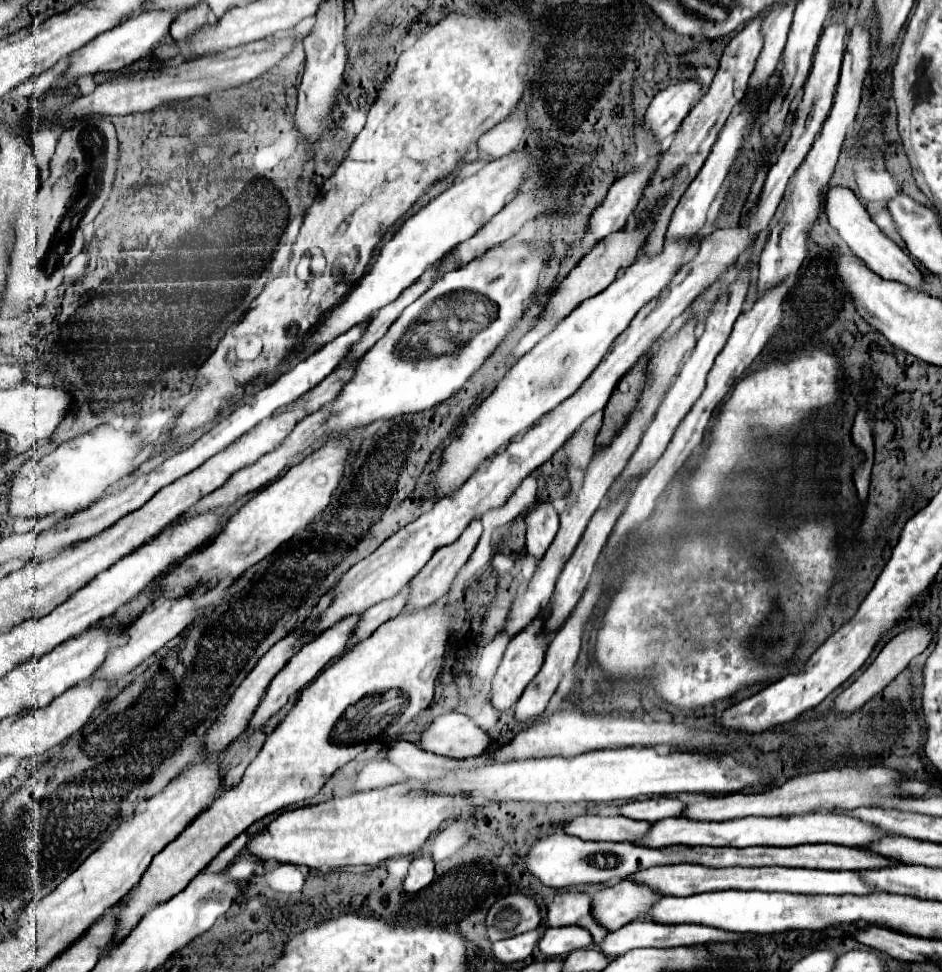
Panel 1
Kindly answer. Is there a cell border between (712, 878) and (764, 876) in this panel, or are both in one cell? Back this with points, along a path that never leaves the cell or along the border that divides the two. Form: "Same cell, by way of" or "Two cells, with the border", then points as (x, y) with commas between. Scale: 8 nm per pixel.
Same cell, by way of (765, 880)

